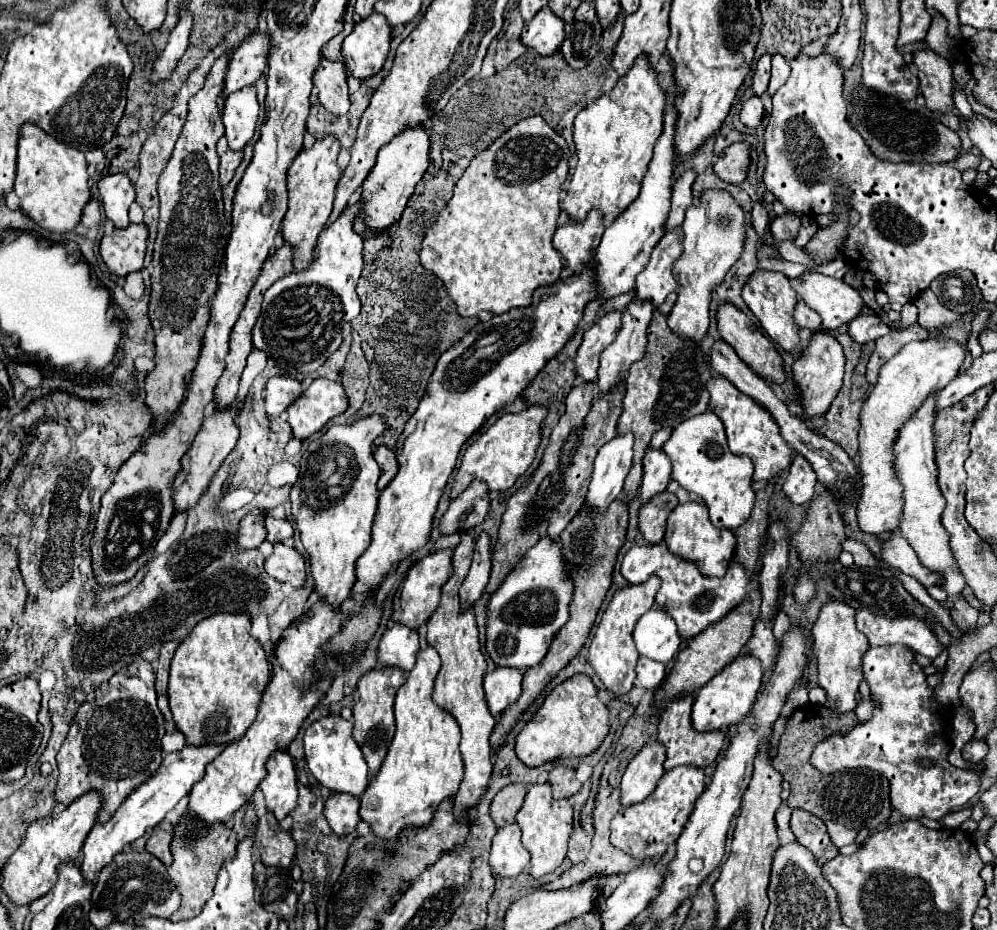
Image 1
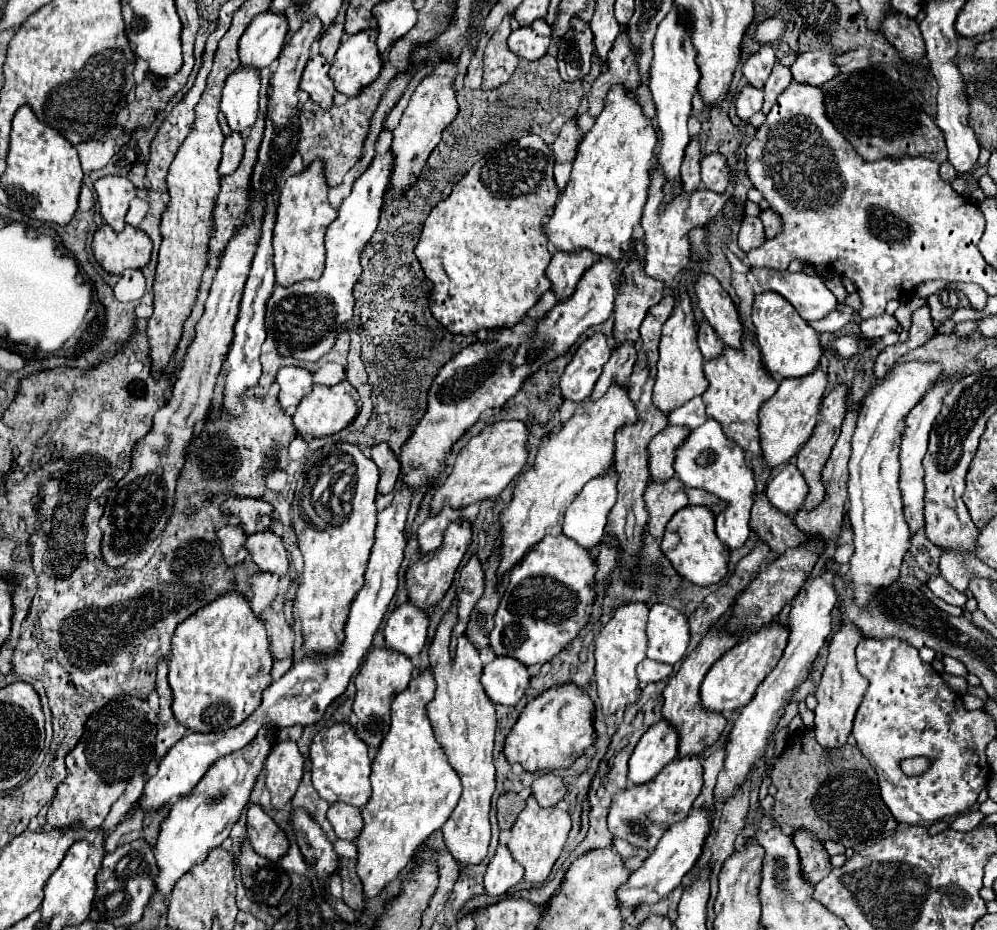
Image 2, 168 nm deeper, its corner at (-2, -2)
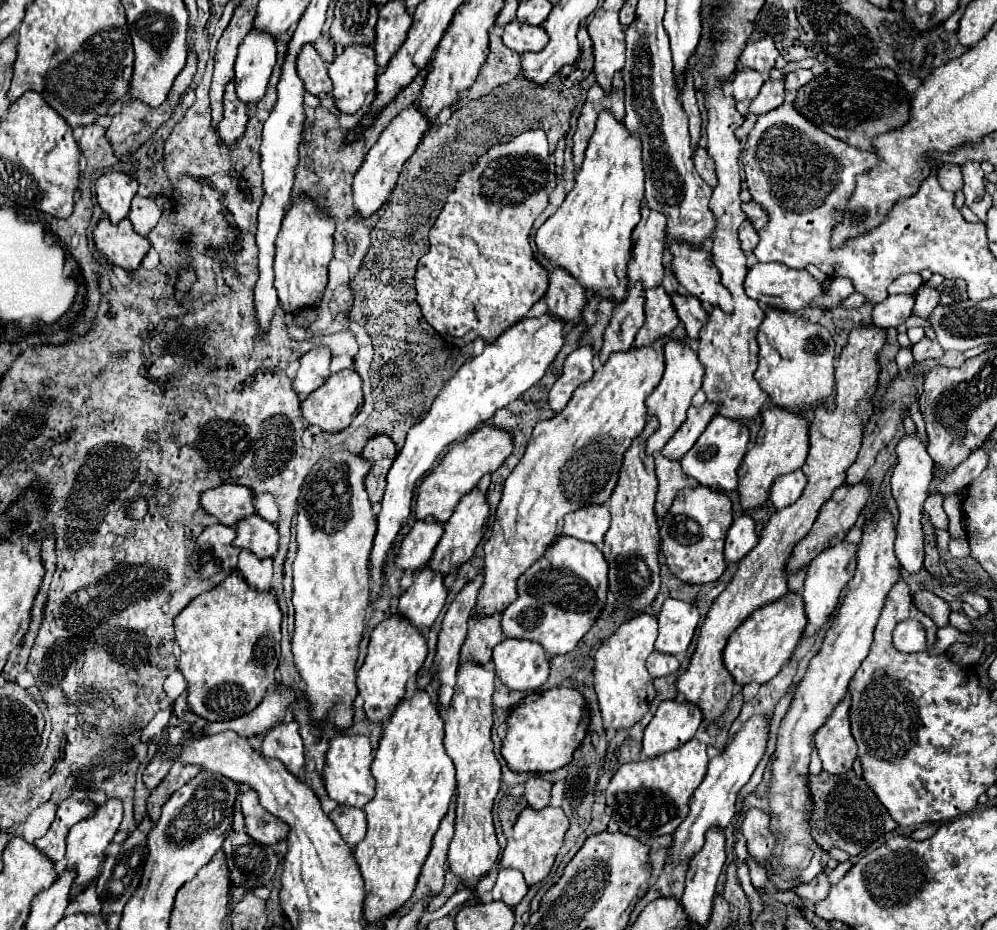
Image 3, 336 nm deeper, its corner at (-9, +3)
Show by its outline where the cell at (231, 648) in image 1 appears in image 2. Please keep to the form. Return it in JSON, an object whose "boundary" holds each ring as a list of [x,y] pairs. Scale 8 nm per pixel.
{"boundary":[[[227,592],[221,598],[209,602],[191,614],[181,626],[177,626],[171,642],[169,660],[169,684],[173,690],[173,714],[179,724],[193,732],[221,732],[241,724],[261,704],[263,690],[271,684],[271,652],[265,624],[253,614],[249,602],[237,594]]]}

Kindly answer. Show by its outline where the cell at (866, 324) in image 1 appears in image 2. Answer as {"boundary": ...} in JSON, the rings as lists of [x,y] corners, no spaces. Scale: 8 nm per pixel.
{"boundary":[[[881,314],[881,316],[875,316],[875,318],[863,320],[859,326],[861,326],[861,332],[863,332],[865,338],[881,338],[889,332],[895,332],[899,322],[891,314]]]}

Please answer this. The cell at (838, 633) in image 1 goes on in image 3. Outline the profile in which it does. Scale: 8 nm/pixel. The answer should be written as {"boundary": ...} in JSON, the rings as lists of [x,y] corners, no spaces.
{"boundary":[[[846,693],[840,705],[836,705],[828,721],[818,729],[814,737],[822,759],[822,767],[828,773],[846,773],[856,759],[858,747],[850,733],[850,705],[852,695]]]}

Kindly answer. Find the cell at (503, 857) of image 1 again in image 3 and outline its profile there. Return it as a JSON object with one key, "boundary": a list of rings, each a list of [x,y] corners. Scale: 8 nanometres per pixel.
{"boundary":[[[510,867],[498,869],[498,879],[492,889],[492,897],[496,901],[516,907],[522,901],[522,897],[526,895],[526,891],[528,891],[528,885],[524,881],[524,875],[518,869],[510,869]]]}

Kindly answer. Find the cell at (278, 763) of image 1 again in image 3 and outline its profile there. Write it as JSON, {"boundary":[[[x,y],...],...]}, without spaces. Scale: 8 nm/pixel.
{"boundary":[[[280,723],[274,729],[270,729],[262,741],[262,753],[264,757],[272,757],[284,763],[284,767],[292,775],[300,775],[300,769],[304,767],[304,745],[302,737],[298,733],[298,723]]]}

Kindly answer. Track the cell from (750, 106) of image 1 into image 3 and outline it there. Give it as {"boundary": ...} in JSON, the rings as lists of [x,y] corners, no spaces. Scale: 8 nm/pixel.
{"boundary":[[[740,69],[732,79],[734,99],[736,101],[744,101],[744,99],[752,101],[758,97],[762,85],[764,85],[764,77],[760,73],[754,73],[750,69]]]}

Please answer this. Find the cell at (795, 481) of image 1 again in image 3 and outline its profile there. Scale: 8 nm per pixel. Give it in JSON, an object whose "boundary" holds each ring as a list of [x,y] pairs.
{"boundary":[[[796,469],[794,473],[778,477],[770,487],[770,501],[774,509],[784,509],[792,503],[796,503],[806,487],[806,475],[802,469]]]}

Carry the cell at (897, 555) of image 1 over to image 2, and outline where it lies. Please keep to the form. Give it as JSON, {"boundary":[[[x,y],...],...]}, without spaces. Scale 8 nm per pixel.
{"boundary":[[[941,576],[931,578],[927,586],[929,586],[929,590],[931,590],[937,598],[945,600],[947,604],[953,604],[953,606],[963,608],[963,606],[965,606],[965,602],[967,602],[967,596],[965,596],[965,594],[961,594],[961,592],[957,592],[957,590],[955,590],[949,582],[945,582]]]}

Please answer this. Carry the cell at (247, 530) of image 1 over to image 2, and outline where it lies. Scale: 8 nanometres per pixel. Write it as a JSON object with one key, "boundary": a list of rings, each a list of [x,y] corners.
{"boundary":[[[227,524],[221,530],[217,530],[217,538],[221,542],[221,554],[223,554],[227,566],[235,566],[235,564],[243,562],[243,558],[247,556],[247,550],[245,550],[247,536],[241,530],[241,526]]]}

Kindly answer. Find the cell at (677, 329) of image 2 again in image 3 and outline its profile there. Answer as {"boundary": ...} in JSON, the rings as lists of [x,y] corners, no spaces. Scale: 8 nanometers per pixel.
{"boundary":[[[672,333],[668,343],[664,345],[664,361],[666,361],[664,377],[658,383],[658,387],[652,391],[652,395],[646,399],[648,413],[656,415],[660,421],[660,429],[648,439],[648,447],[646,447],[648,453],[660,451],[668,443],[668,439],[678,431],[678,427],[684,423],[684,417],[694,393],[702,387],[702,381],[704,381],[704,365],[700,363],[698,353],[690,347],[688,337],[678,337],[676,333]]]}

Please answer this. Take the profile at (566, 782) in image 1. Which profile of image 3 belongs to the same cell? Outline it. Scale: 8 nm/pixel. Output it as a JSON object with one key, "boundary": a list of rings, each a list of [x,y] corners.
{"boundary":[[[532,777],[526,781],[526,791],[524,797],[530,807],[534,809],[544,809],[550,803],[550,791],[552,791],[552,781],[544,777]]]}

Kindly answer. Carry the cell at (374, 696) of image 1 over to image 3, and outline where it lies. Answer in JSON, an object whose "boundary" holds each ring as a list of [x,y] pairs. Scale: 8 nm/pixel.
{"boundary":[[[400,615],[382,621],[370,635],[368,655],[358,669],[358,693],[364,697],[364,711],[372,723],[384,723],[406,693],[406,683],[418,673],[426,659],[426,639],[416,627],[408,625]]]}

